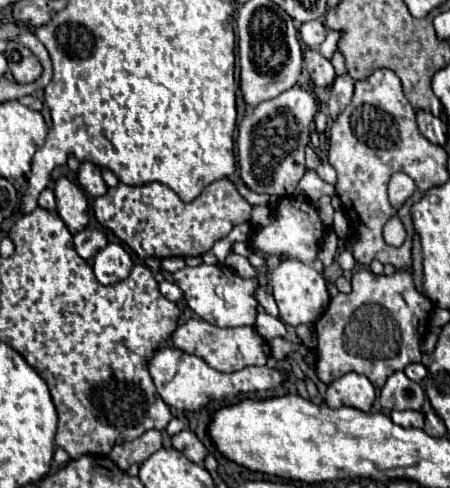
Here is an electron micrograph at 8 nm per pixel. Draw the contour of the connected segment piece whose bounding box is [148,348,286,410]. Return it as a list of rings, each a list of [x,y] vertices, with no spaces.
[[[160,348],[154,352],[152,358],[148,358],[148,372],[156,384],[158,394],[162,400],[176,408],[176,410],[200,410],[210,400],[224,400],[228,396],[256,392],[256,390],[268,390],[284,382],[286,374],[266,368],[266,366],[246,366],[236,372],[218,372],[210,368],[202,358],[194,354],[186,354],[178,348]]]

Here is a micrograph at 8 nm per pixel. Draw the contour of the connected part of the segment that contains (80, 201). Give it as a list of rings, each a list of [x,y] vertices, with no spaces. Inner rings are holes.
[[[68,178],[56,180],[54,186],[56,194],[56,206],[58,206],[58,216],[64,220],[66,228],[76,234],[88,224],[88,202],[80,186],[70,182]]]

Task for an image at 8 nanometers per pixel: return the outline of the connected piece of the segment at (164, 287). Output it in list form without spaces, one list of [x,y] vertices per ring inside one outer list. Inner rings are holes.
[[[164,280],[164,282],[160,284],[160,292],[162,292],[164,298],[168,298],[168,300],[172,300],[172,302],[178,302],[178,300],[182,298],[180,288],[178,288],[174,282],[168,282],[168,280]]]

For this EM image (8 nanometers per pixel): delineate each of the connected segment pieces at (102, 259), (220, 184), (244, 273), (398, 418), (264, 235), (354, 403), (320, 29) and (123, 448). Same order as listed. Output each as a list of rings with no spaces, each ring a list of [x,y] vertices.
[[[106,244],[98,254],[92,258],[92,270],[96,274],[96,280],[104,286],[122,282],[128,278],[132,270],[132,258],[120,244]]]
[[[228,178],[206,186],[192,202],[182,202],[176,192],[158,182],[146,186],[126,186],[120,182],[116,188],[108,188],[104,196],[94,198],[94,214],[100,226],[112,230],[114,236],[120,238],[140,258],[188,258],[204,256],[214,246],[214,242],[226,238],[234,226],[250,222],[252,204]]]
[[[228,254],[228,258],[226,258],[226,266],[232,268],[234,272],[238,272],[242,278],[258,278],[256,268],[254,268],[254,266],[244,258],[244,256]]]
[[[404,410],[404,412],[390,412],[390,418],[398,426],[412,426],[412,428],[424,428],[424,416],[422,412],[414,410]]]
[[[286,196],[278,204],[274,220],[268,226],[258,228],[252,234],[250,242],[254,244],[254,248],[258,248],[264,254],[274,254],[280,258],[282,256],[284,258],[296,258],[304,264],[312,264],[318,256],[318,248],[320,248],[322,238],[324,238],[324,224],[318,216],[318,210],[306,200],[296,200],[292,196]]]
[[[356,372],[338,378],[328,386],[326,392],[326,404],[330,408],[338,408],[344,404],[344,406],[358,408],[362,412],[370,412],[374,398],[376,398],[376,390],[370,384],[370,380]]]
[[[314,20],[314,22],[304,22],[304,24],[300,26],[300,38],[302,38],[310,48],[316,48],[316,46],[320,46],[320,44],[324,42],[324,38],[326,38],[326,28],[324,28],[318,20]]]
[[[148,430],[146,434],[142,434],[132,442],[116,444],[108,456],[116,462],[120,470],[126,472],[132,464],[142,464],[146,458],[150,458],[150,454],[154,454],[160,448],[162,448],[162,432]]]

